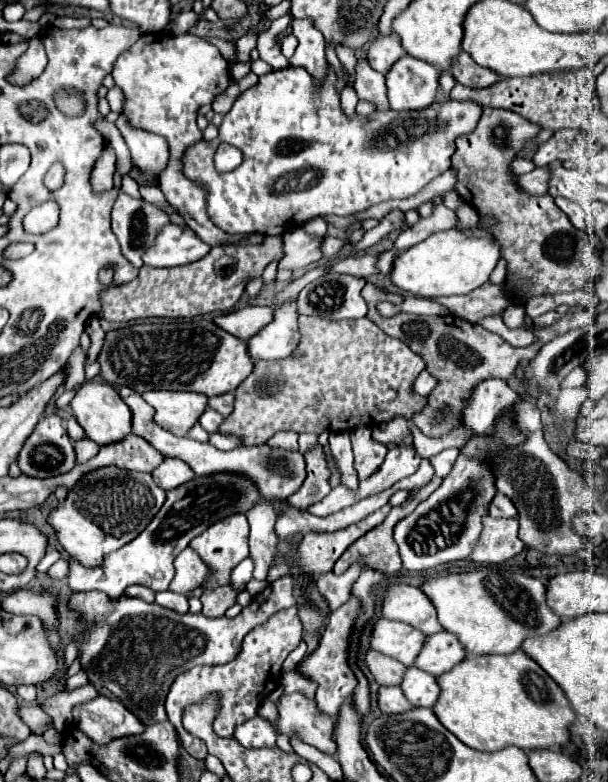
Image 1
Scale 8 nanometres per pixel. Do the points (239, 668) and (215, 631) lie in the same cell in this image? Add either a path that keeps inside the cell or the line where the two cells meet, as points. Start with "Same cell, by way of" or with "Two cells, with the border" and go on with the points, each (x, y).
Two cells, with the border (179, 675), (198, 665), (226, 664), (233, 661), (240, 652), (244, 637), (252, 629), (255, 629), (271, 617)

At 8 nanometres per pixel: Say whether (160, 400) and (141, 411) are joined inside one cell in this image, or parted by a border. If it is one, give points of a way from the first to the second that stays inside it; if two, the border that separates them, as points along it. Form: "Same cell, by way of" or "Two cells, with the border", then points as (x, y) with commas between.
Two cells, with the border (142, 394), (142, 397), (155, 409), (154, 421), (162, 429), (178, 437), (188, 437)

